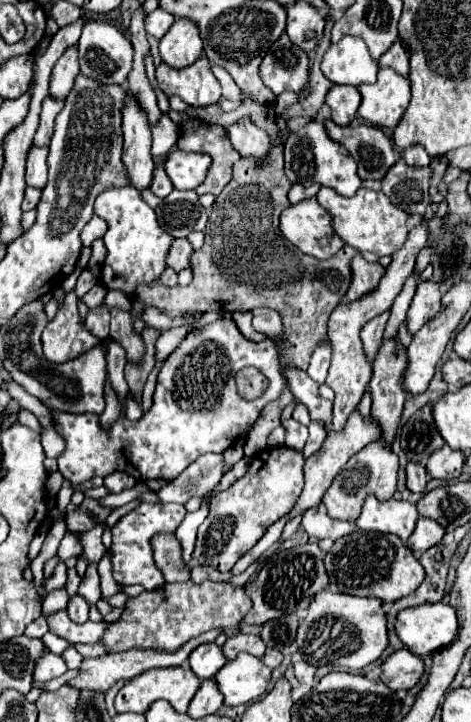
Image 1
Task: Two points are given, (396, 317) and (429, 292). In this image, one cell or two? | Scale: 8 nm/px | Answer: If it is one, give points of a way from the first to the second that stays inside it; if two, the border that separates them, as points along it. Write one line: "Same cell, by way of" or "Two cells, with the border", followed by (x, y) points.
Two cells, with the border (405, 321), (409, 305), (413, 300), (418, 282), (420, 282)

